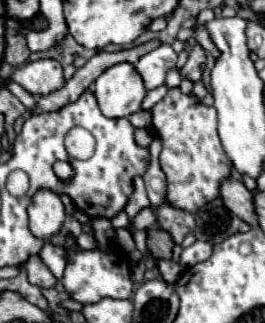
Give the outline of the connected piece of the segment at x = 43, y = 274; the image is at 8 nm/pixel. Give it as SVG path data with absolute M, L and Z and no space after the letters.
M32 255L28 261L26 261L26 271L28 271L28 281L38 285L38 287L44 287L44 289L52 289L58 279L52 275L52 271L40 261L38 255Z

